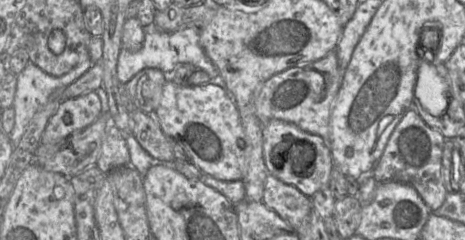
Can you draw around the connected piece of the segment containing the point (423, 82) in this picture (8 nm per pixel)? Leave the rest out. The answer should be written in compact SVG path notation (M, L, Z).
M424 60L418 67L414 96L434 116L441 115L449 103L449 84L430 61Z

